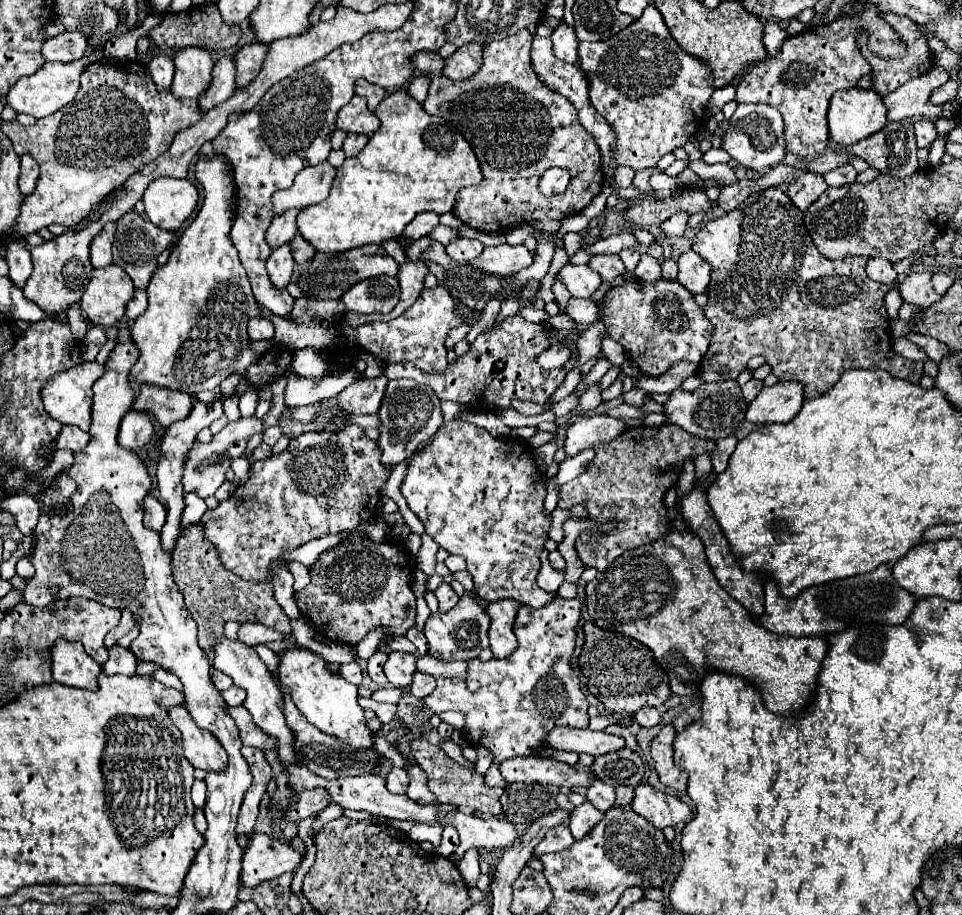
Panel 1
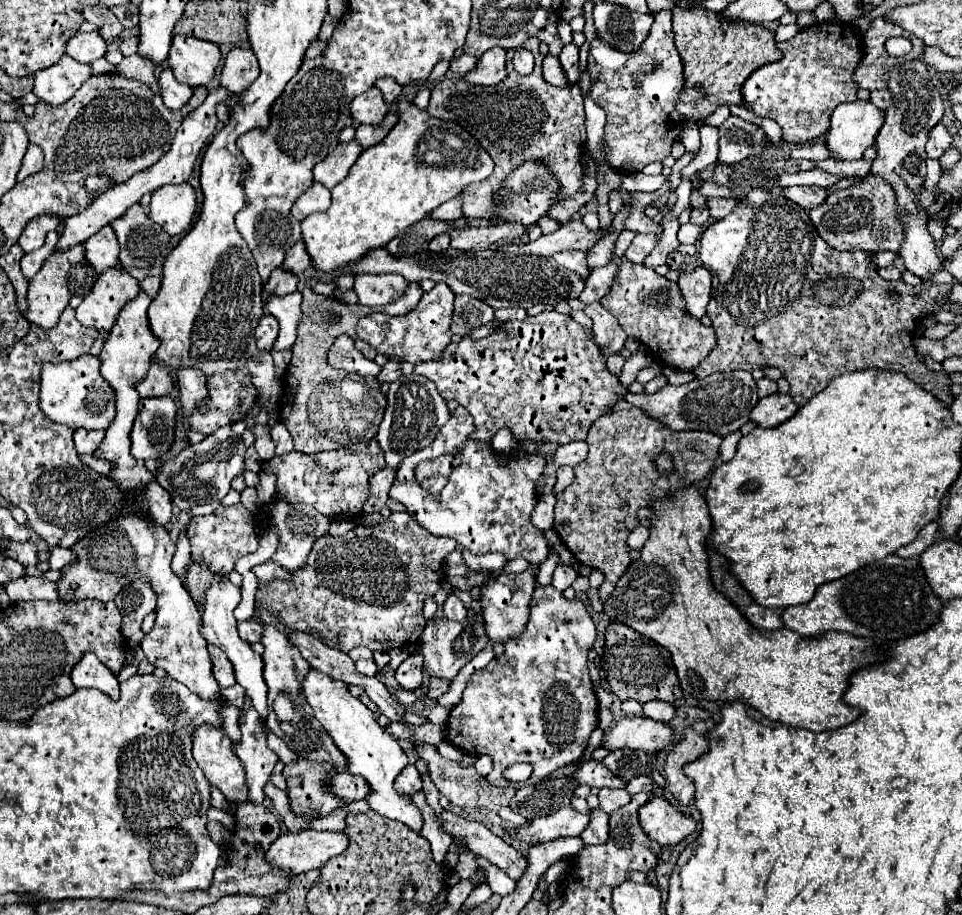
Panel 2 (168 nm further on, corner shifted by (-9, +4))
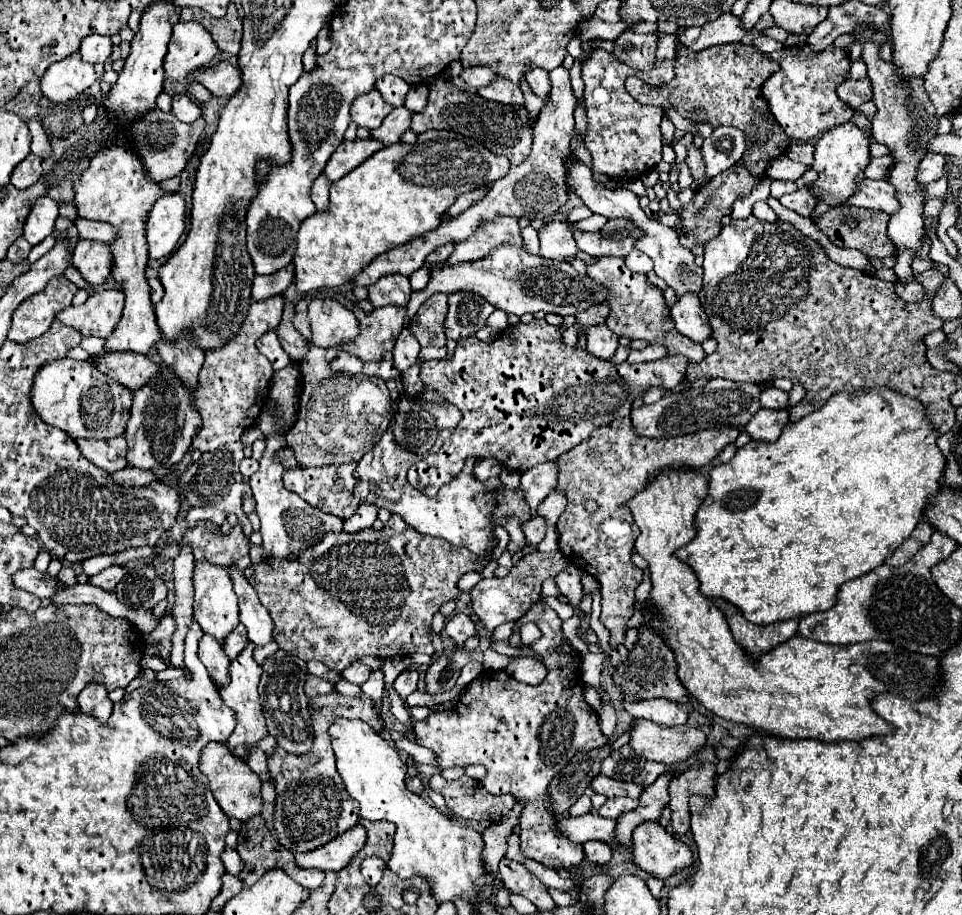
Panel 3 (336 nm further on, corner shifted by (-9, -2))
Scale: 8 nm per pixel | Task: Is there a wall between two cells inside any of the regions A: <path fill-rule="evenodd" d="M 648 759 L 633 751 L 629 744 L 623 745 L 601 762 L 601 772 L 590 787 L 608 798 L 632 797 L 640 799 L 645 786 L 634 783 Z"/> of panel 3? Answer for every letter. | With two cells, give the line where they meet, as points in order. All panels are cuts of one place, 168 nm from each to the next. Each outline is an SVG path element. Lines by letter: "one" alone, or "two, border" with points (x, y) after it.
A: two, border (600, 774), (617, 780), (633, 782)

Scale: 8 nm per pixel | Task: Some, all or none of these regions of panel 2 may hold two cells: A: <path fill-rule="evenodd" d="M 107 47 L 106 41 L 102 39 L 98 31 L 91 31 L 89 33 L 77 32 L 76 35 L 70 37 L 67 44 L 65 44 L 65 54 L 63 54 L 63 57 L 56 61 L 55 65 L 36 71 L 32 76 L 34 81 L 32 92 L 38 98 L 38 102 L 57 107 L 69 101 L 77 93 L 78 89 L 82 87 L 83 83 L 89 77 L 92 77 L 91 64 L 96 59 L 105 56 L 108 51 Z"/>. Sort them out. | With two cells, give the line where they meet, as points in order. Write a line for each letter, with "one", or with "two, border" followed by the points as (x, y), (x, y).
A: two, border (65, 54), (68, 54), (78, 62), (90, 64)

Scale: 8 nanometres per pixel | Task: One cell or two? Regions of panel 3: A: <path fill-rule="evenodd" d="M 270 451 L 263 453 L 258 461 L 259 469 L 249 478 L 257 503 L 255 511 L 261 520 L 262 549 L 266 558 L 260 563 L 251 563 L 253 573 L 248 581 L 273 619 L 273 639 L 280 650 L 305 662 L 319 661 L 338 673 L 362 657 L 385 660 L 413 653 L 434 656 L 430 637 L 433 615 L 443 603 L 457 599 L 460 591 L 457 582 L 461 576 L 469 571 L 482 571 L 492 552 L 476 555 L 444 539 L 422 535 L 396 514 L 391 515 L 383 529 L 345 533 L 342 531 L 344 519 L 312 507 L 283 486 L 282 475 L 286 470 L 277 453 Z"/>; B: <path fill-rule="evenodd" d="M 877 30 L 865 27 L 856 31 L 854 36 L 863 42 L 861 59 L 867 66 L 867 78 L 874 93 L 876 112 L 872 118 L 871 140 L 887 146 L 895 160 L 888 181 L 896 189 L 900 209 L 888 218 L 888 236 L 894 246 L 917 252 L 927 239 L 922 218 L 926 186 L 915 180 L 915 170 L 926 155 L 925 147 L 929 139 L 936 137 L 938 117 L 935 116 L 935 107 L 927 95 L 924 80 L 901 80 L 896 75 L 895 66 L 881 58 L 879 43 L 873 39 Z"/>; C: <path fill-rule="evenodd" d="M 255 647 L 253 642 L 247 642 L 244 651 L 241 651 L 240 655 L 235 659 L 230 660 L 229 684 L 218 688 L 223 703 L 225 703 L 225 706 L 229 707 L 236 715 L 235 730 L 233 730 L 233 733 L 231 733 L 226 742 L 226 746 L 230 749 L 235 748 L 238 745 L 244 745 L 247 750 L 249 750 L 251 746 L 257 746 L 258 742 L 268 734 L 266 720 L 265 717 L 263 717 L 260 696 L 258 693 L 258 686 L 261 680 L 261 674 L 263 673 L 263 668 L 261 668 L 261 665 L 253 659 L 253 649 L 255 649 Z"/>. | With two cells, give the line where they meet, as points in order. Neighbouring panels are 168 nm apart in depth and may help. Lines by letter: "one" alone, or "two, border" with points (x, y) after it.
A: two, border (341, 530), (329, 531), (318, 541), (292, 556), (266, 556)
B: one
C: one

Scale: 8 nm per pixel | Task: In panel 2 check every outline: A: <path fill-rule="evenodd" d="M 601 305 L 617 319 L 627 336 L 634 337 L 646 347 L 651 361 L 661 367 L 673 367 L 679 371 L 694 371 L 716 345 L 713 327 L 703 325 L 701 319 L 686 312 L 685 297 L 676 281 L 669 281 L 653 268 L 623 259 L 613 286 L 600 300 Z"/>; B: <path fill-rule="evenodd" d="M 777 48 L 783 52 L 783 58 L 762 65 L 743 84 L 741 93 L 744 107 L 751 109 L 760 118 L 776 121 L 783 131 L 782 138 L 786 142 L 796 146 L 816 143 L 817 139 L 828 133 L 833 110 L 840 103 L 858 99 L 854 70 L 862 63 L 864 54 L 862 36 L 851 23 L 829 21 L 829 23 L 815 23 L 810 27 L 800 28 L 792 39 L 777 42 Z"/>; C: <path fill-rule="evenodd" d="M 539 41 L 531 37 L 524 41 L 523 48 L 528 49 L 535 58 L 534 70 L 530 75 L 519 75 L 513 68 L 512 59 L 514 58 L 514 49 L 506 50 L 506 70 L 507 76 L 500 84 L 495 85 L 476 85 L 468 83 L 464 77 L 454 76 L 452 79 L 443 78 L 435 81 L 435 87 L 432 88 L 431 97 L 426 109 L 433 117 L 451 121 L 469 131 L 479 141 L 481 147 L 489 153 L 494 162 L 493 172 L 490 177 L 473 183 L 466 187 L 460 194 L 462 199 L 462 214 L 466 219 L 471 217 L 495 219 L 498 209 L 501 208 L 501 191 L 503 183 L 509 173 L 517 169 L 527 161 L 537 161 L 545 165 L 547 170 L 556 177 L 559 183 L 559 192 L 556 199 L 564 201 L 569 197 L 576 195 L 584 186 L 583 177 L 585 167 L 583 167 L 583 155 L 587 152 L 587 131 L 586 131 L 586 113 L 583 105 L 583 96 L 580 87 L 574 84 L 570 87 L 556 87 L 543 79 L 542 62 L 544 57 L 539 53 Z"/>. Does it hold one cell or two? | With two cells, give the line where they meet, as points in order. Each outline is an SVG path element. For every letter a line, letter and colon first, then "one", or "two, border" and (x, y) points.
A: one
B: one
C: one

